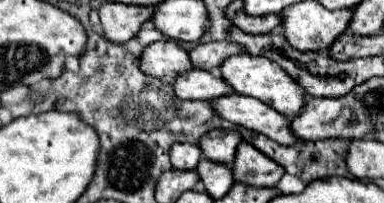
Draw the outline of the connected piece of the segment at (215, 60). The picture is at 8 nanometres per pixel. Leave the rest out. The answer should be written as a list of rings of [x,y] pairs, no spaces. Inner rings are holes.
[[[215,41],[215,43],[197,45],[189,55],[191,55],[193,67],[205,69],[205,71],[211,71],[211,73],[219,73],[219,65],[221,65],[227,57],[239,55],[239,53],[243,53],[243,47],[241,47],[241,45]]]

